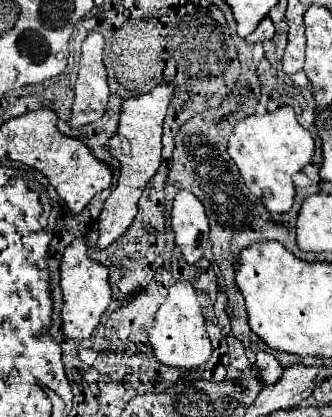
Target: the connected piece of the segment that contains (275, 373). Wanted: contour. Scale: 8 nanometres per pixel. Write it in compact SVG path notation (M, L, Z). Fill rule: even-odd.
M259 350L259 352L257 352L255 366L259 368L259 376L261 376L261 380L263 380L265 384L275 384L275 382L281 378L283 368L281 368L281 364L273 358L273 354L269 354L269 352Z

